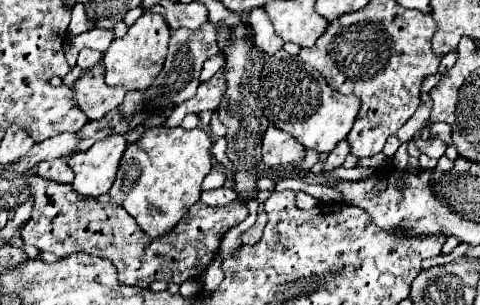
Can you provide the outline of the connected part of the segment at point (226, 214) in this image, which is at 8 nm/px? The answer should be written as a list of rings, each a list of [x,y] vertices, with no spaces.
[[[24,175],[22,179],[26,181],[28,197],[34,199],[32,219],[22,227],[24,243],[58,257],[82,251],[108,259],[116,265],[120,283],[142,289],[152,281],[172,281],[180,285],[200,277],[212,261],[224,229],[230,229],[248,217],[248,209],[240,199],[222,207],[210,207],[198,201],[188,209],[188,215],[176,229],[172,229],[172,233],[164,237],[148,237],[146,233],[140,233],[136,221],[132,221],[132,217],[128,217],[128,213],[124,213],[124,209],[120,209],[108,195],[80,197],[72,185],[46,181],[38,175]]]

